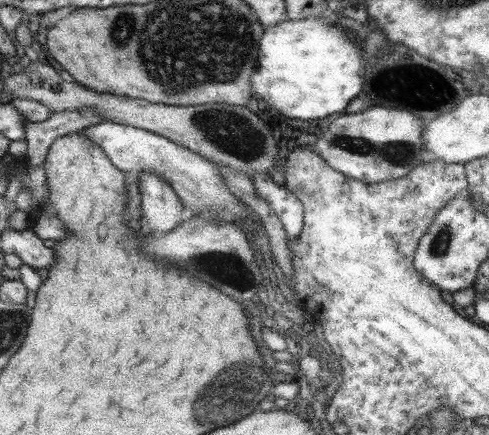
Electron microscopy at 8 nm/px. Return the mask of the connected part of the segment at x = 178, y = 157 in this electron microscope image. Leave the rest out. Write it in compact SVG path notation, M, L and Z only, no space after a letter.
M107 121L89 125L80 133L94 145L98 145L119 171L130 174L151 172L165 180L180 201L189 207L193 216L204 216L210 211L221 213L221 217L227 218L228 221L247 219L247 215L241 209L243 205L239 206L239 200L229 191L214 163L186 147L171 143L171 140L149 131Z

